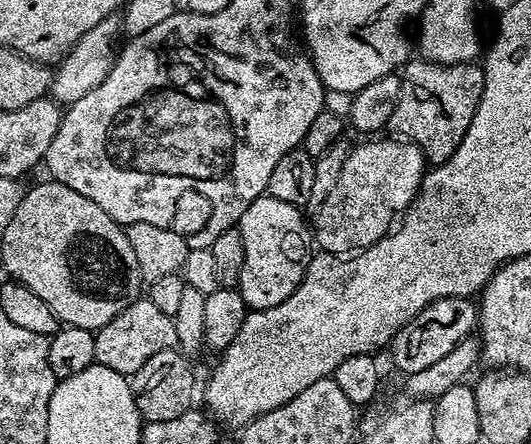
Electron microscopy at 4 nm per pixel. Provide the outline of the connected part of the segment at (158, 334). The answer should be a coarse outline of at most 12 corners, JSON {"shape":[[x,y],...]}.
{"shape":[[148,299],[94,333],[95,362],[132,375],[178,343]]}

